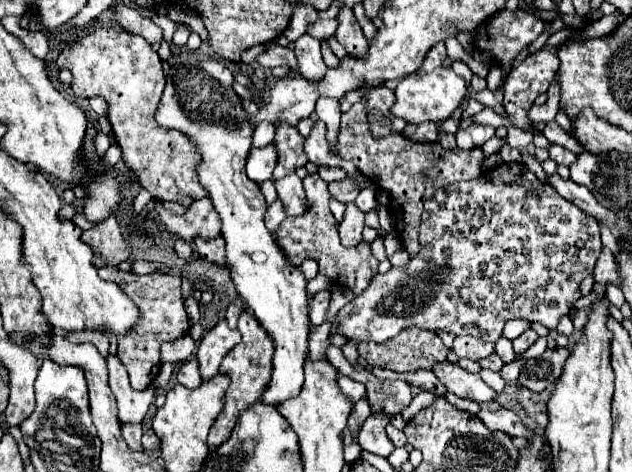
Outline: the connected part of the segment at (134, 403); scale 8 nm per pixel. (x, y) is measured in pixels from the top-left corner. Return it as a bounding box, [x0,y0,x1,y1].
[106,355,154,421]

